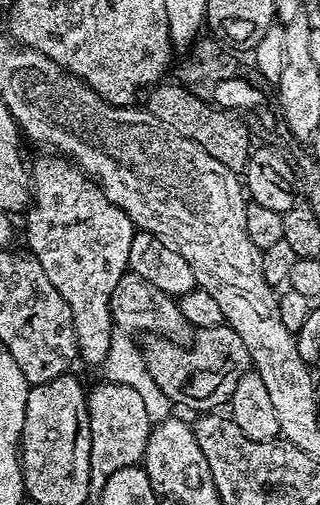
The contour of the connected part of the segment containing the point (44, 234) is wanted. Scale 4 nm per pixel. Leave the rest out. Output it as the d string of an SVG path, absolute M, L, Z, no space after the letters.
M50 154L42 155L46 156L40 157L35 164L34 161L32 164L32 203L24 216L27 244L25 247L29 255L36 257L40 266L44 266L44 274L48 274L48 282L56 286L60 298L64 298L68 310L72 312L79 357L94 366L100 366L105 355L108 354L112 333L110 318L112 290L116 290L120 278L129 269L128 250L132 250L132 238L136 229L128 214L124 214L124 210L113 204L77 163L66 158L55 158Z

